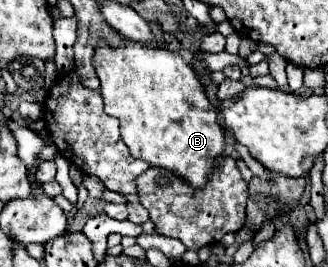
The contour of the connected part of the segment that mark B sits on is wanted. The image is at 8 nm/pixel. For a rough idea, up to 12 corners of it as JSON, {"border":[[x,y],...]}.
{"border":[[101,43],[131,155],[203,189],[225,133],[175,51]]}

